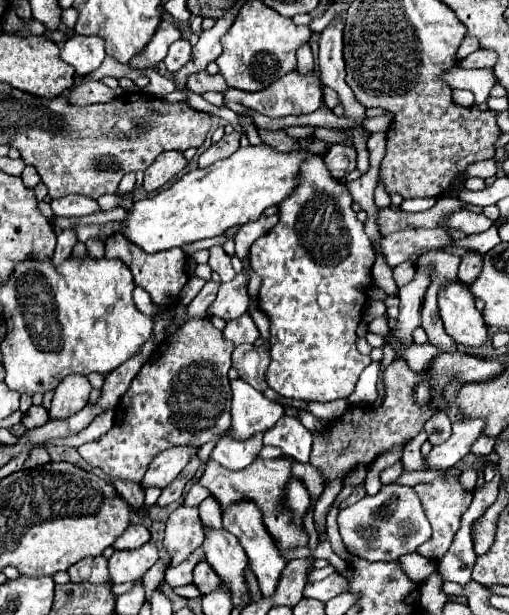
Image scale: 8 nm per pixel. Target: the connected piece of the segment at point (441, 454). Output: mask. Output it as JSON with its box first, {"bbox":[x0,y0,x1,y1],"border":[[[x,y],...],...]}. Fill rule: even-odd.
{"bbox":[425,418,485,470],"border":[[[483,418],[453,422],[451,438],[439,446],[433,446],[425,462],[431,468],[439,468],[439,470],[455,466],[459,460],[463,460],[471,452],[471,446],[477,442],[479,436],[483,436],[483,430],[485,430]]]}

